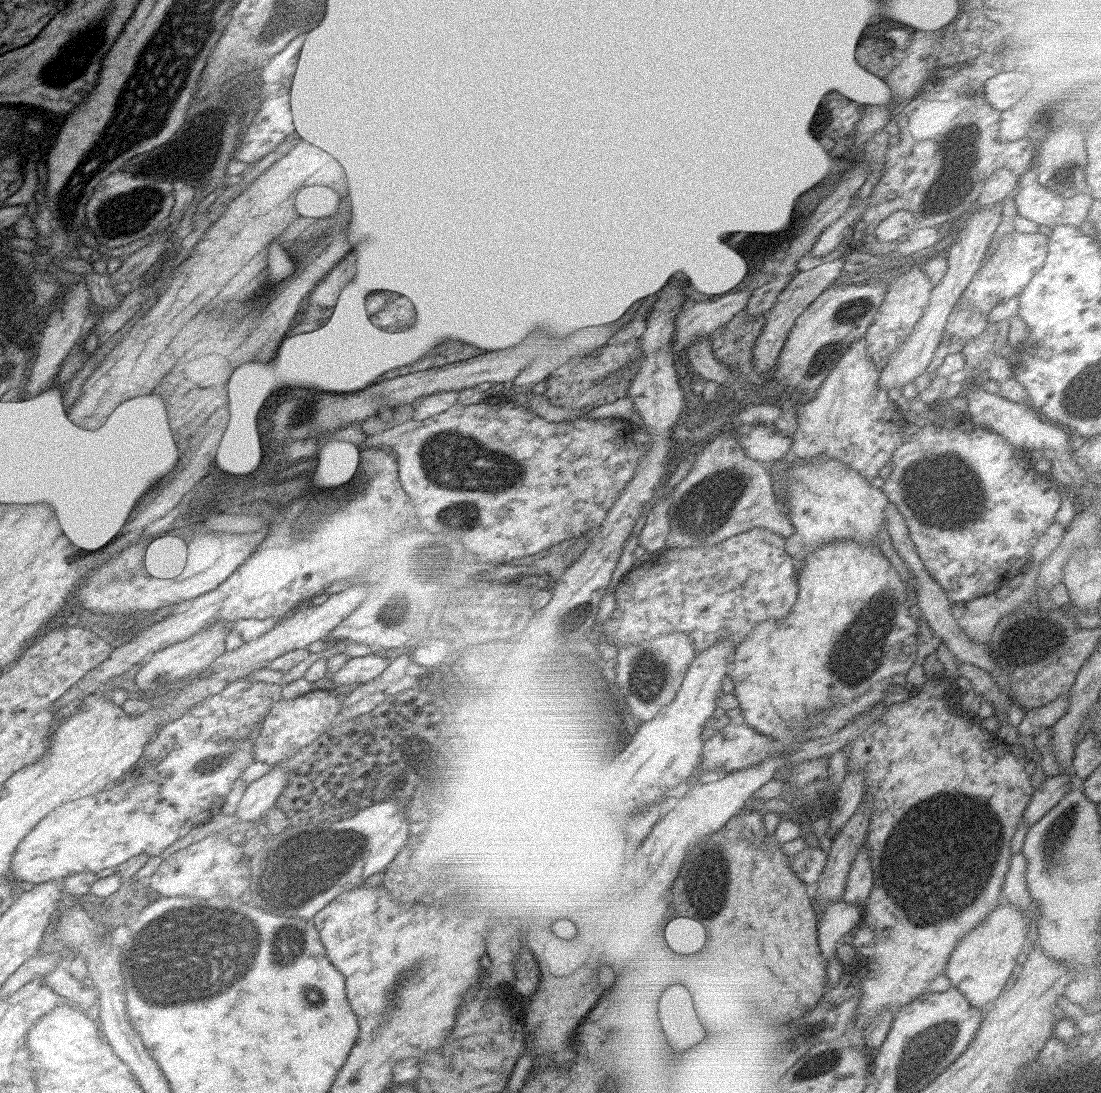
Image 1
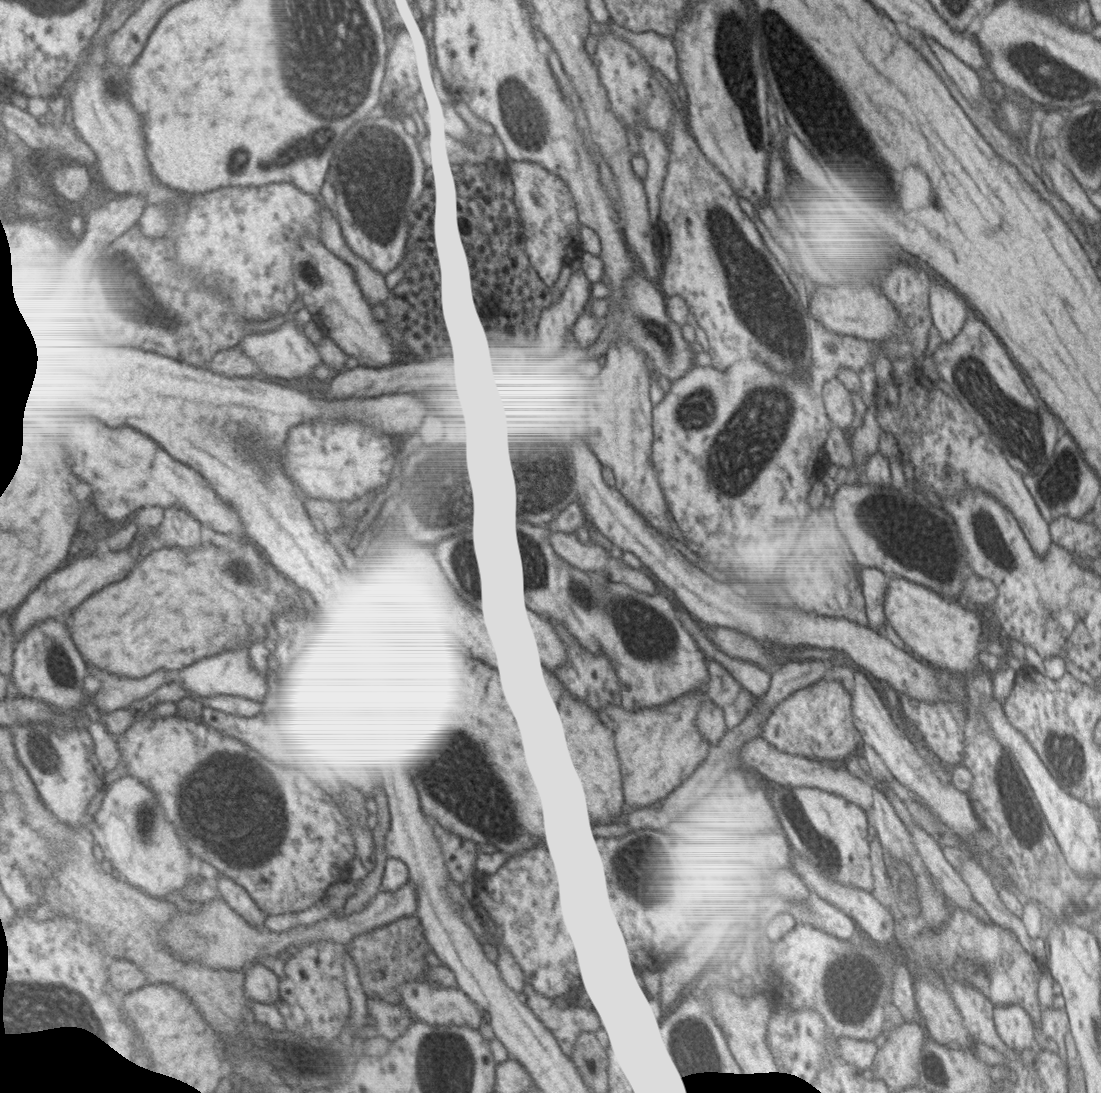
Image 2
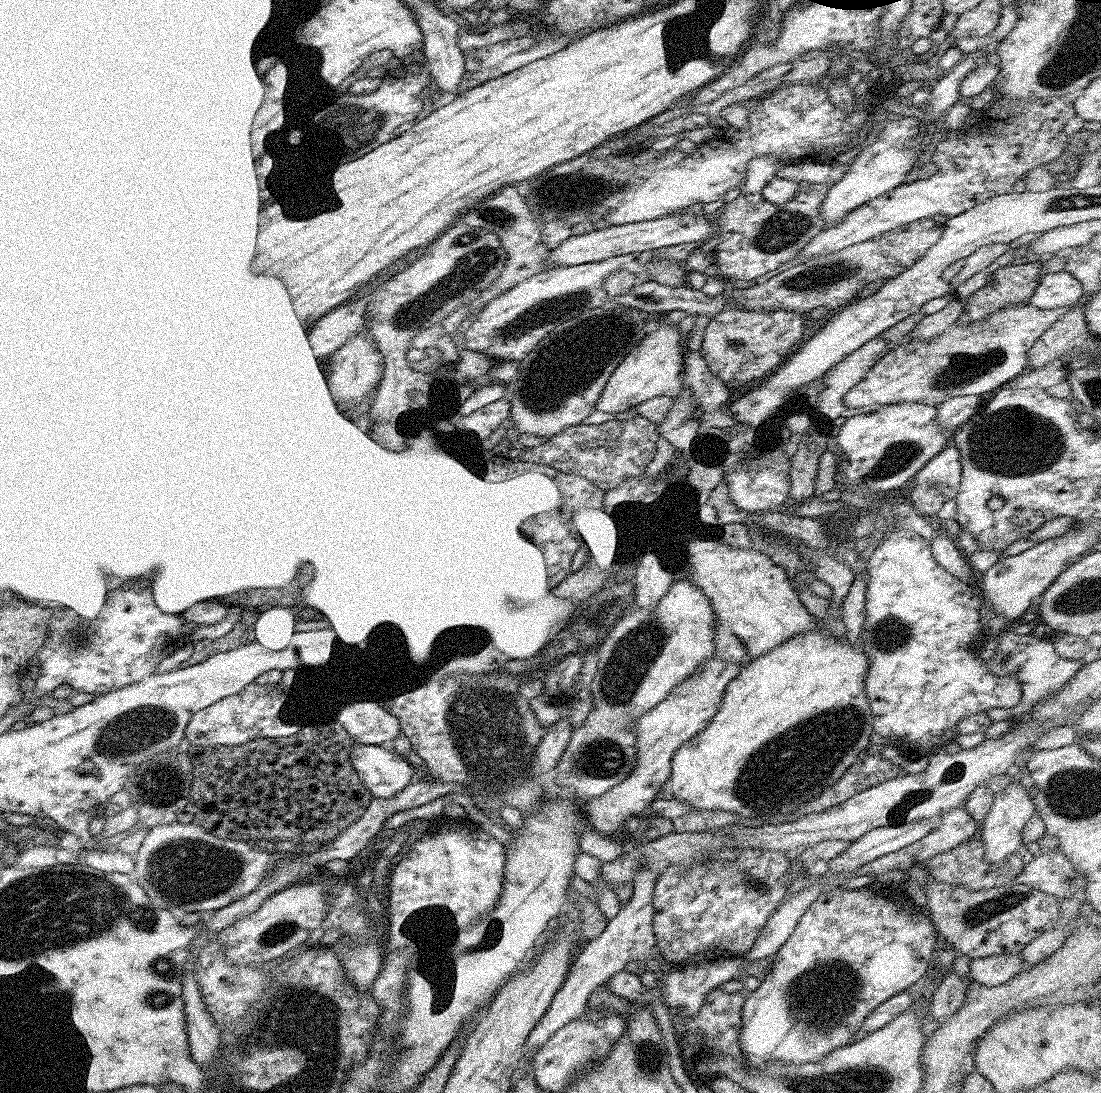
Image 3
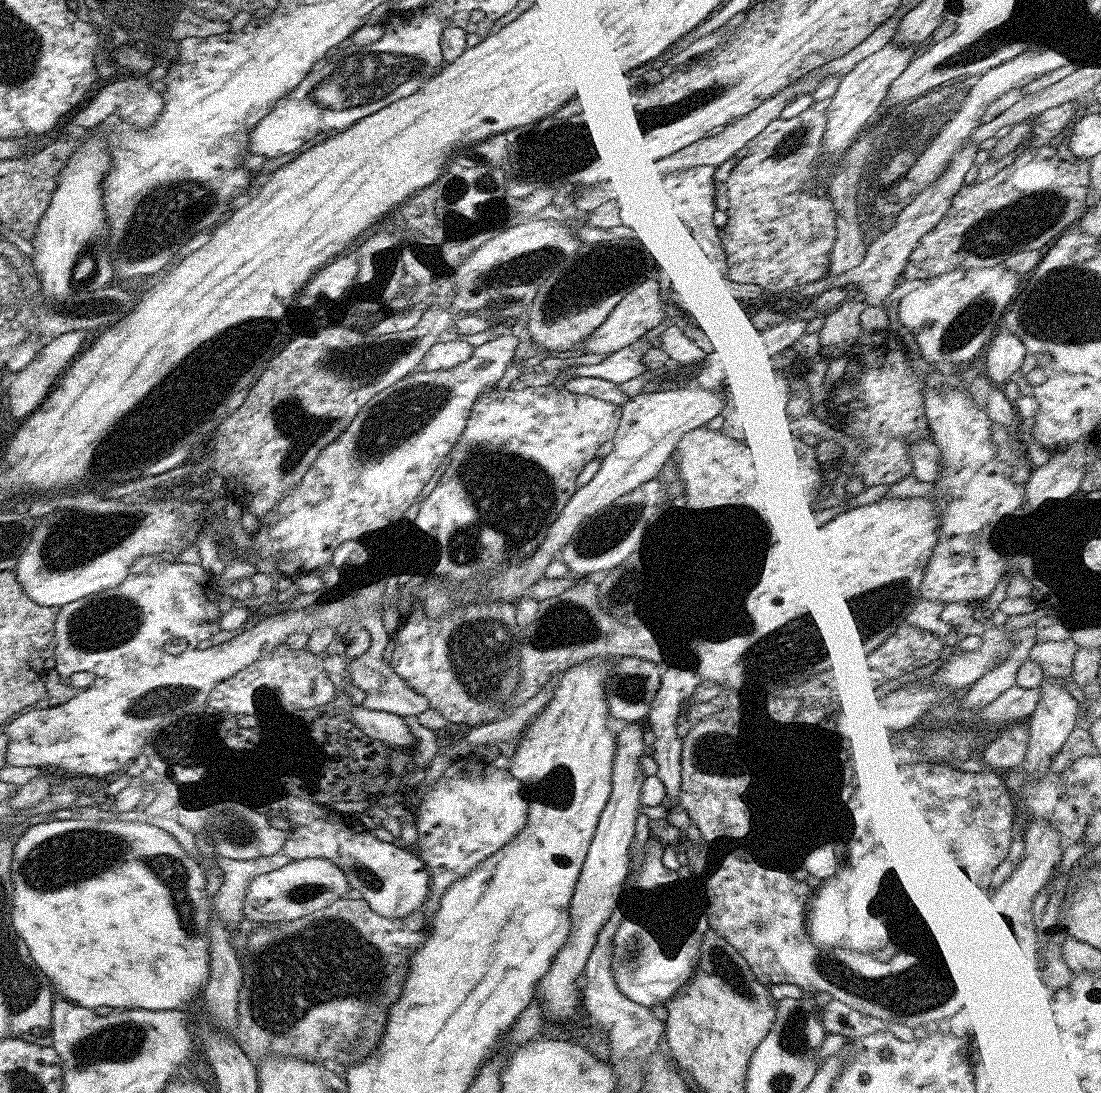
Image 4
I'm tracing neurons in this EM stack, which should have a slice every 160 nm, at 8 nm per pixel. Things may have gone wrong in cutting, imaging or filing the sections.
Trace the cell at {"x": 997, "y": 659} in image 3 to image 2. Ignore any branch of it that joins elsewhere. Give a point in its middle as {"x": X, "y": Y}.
{"x": 566, "y": 1023}

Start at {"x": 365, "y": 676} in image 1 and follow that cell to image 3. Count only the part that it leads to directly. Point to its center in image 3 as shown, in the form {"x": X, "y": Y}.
{"x": 367, "y": 723}

